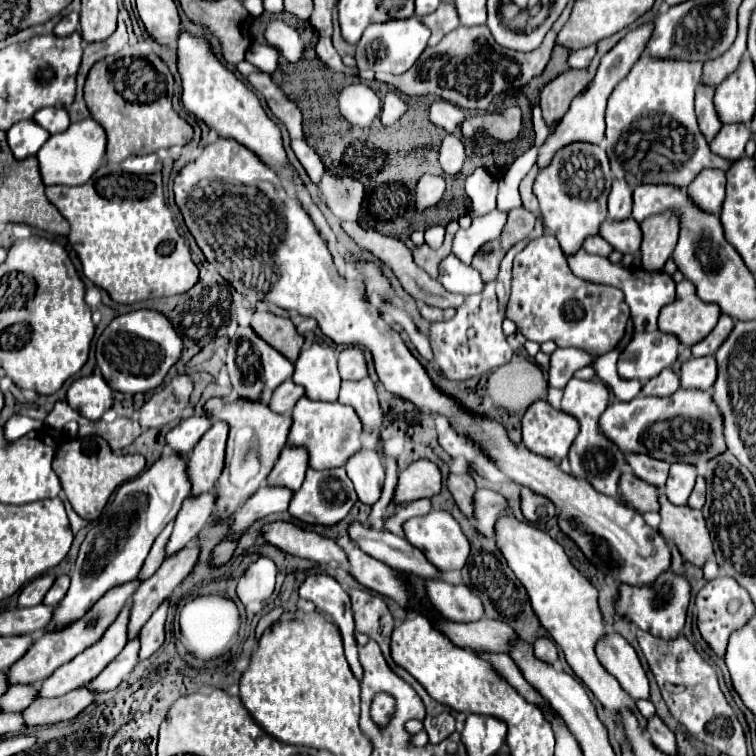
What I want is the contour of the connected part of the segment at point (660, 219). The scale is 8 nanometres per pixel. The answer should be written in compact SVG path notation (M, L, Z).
M672 212L646 218L642 224L642 270L662 270L678 242L678 218Z

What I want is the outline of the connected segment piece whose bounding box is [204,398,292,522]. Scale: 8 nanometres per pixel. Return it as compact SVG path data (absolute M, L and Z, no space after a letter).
M210 398L204 404L204 410L212 414L212 422L228 422L230 434L226 442L226 462L224 470L218 478L216 490L216 510L210 518L210 522L220 522L230 518L236 508L244 502L244 498L250 498L260 484L264 484L268 472L272 470L278 454L286 446L286 436L290 430L290 416L274 414L266 404L250 402L250 400L232 400L224 404L220 398Z

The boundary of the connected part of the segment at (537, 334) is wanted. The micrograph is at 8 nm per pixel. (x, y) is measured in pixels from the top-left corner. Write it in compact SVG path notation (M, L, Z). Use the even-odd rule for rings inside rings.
M544 234L542 238L532 240L516 258L514 258L514 270L512 270L512 294L506 308L506 318L514 320L518 330L538 344L546 340L554 340L558 348L580 348L586 350L592 356L602 356L616 348L616 344L622 340L626 322L628 322L630 310L624 302L624 292L614 286L596 284L582 280L574 276L566 264L566 258L560 250L560 244L552 234Z

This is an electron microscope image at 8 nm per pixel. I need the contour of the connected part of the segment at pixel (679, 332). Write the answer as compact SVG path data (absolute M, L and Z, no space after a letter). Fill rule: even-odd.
M690 280L676 284L676 300L660 310L658 328L676 334L684 346L700 342L718 322L720 306L700 302Z

